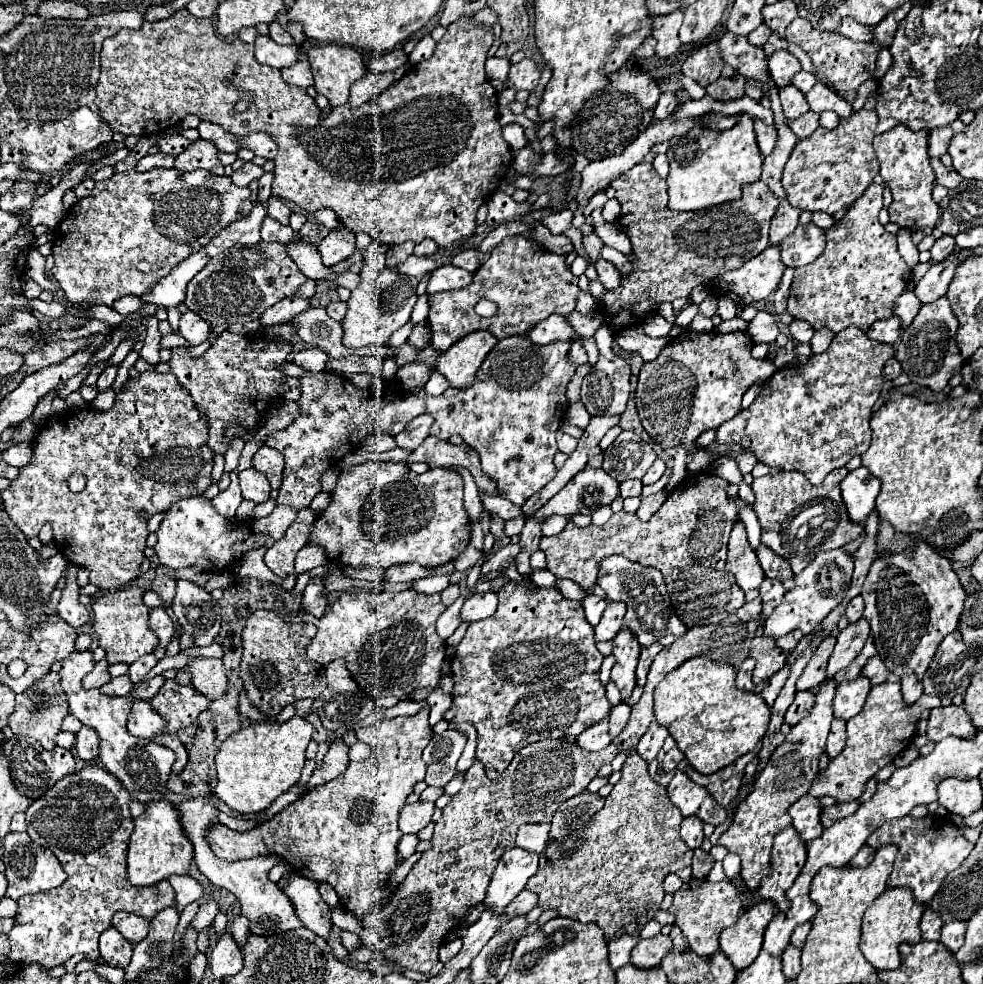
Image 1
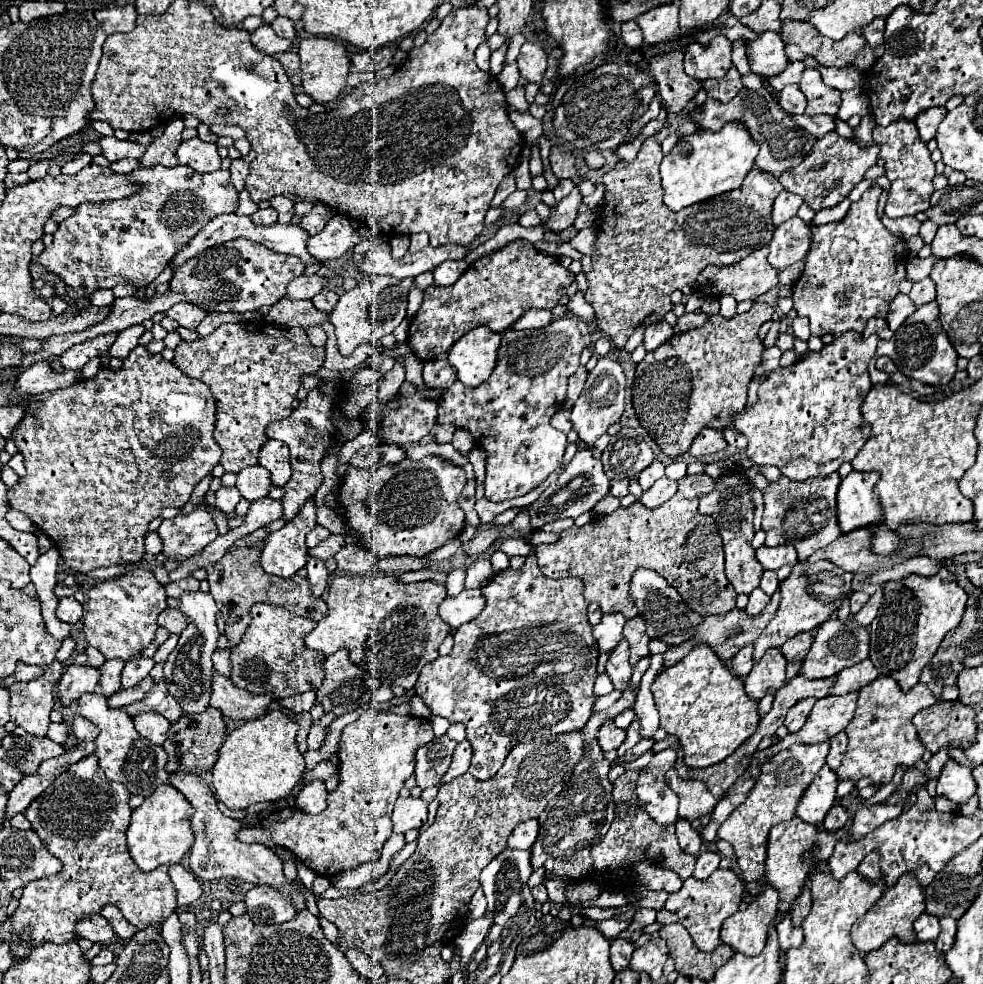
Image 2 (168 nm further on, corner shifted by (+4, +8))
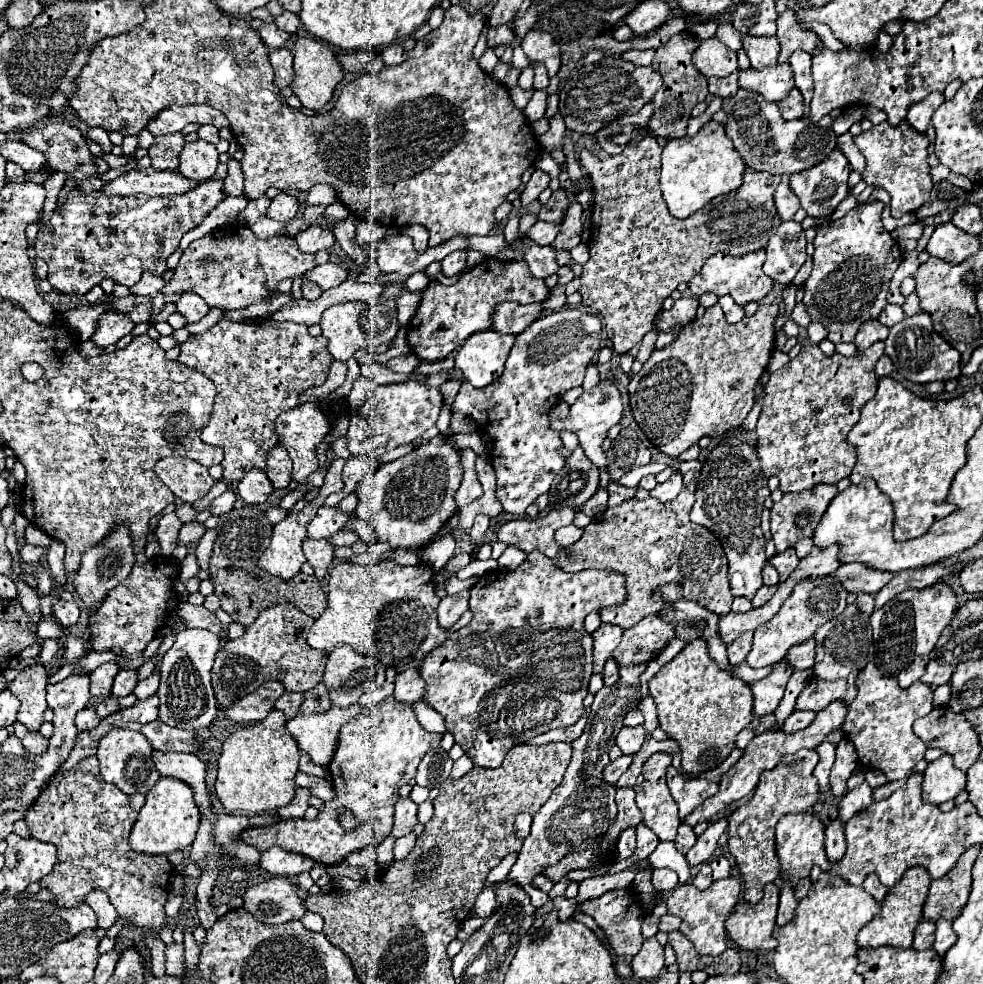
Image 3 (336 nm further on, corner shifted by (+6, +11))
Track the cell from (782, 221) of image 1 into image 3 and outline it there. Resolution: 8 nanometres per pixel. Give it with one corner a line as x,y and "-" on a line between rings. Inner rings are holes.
788,180
780,182
780,186
776,188
776,194
774,194
774,200
776,200
776,208
778,208
778,214
782,220
792,220
792,216
800,208
800,200
792,192

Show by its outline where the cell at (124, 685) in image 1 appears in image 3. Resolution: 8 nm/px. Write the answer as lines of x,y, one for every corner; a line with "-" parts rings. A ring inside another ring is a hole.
106,662
106,664
98,666
94,672
90,672
90,694
108,698
116,672
118,672
116,662

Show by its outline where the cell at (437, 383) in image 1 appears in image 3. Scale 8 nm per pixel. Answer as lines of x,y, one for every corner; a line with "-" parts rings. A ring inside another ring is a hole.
450,380
450,382
442,384
440,390
442,390
442,394
444,394
444,402
446,402
446,404
452,404
454,398
456,398
456,394
458,394
458,390
460,390
460,380

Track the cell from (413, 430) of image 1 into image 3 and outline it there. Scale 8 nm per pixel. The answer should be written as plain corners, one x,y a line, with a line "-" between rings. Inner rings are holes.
358,376
354,380
352,392
348,394
350,404
350,430
346,434
346,446
352,456
378,458
384,452
398,448
402,444
412,444
422,438
422,434
436,424
442,408
442,392
430,388
422,382
404,384
374,384
372,380

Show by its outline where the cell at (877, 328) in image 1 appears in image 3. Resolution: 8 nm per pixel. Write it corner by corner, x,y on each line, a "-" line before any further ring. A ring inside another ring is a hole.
870,320
870,322
864,322
856,334
856,348
858,350
866,350
868,346
872,346
874,342
878,340
884,340
888,338
888,328
886,326
880,326
878,320

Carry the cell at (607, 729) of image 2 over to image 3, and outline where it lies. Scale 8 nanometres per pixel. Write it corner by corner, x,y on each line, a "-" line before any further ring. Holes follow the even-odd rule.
636,726
636,728
622,728
620,734
616,736
616,746
624,752
624,754
636,754
640,750
640,746
644,744
648,732
644,726

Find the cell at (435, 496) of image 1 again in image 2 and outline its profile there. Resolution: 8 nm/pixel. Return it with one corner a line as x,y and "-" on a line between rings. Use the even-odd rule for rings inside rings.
424,457
420,461
404,459
400,463
384,465
378,469
360,469
348,465
344,485
340,483
338,487
338,505
340,513
346,519
348,529
356,531
360,543
366,549
370,549
378,559
388,555
426,557
434,549
442,547
446,541
452,541
462,533
464,511
458,507
458,495
462,493
464,485
466,485
464,471
440,457

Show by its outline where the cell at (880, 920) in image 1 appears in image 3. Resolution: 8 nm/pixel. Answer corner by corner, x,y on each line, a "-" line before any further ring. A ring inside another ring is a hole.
920,866
908,868
904,872
902,880
894,888
890,888
888,896
882,902
880,914
860,930
858,946
860,948
876,948
876,946
910,948
912,938
914,938
914,928
922,920
922,906
924,906
924,898
926,898
930,882
932,882
932,878
926,868
920,868

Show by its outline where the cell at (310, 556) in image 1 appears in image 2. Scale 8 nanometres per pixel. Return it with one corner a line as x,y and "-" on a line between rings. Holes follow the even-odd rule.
316,525
310,533
308,533
308,537
306,537
306,545
308,545
308,549
314,549
318,543
322,543
326,537
330,537
330,531
326,529
326,527
322,527
322,525

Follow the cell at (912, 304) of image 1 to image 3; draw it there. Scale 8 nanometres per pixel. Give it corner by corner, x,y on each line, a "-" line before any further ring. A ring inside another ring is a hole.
886,304
886,308
882,310
882,314
878,316
878,322
882,322
884,326
892,328
894,324
898,324
904,318
902,306
894,306
894,304

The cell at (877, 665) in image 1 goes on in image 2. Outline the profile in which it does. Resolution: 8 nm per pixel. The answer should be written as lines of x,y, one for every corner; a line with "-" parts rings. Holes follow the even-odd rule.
864,659
858,665
846,667
838,673
838,681
834,685
834,689
830,691
830,695
846,695
850,691
858,691
860,687
872,683
878,677
878,669
872,665
870,659

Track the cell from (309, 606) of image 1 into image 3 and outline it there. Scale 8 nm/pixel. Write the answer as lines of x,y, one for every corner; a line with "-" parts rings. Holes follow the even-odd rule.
306,538
304,540
304,554
306,554
308,562
314,568
316,578
324,580
324,576
328,574
328,566
334,560
334,546
330,544
330,540
312,540
312,538

